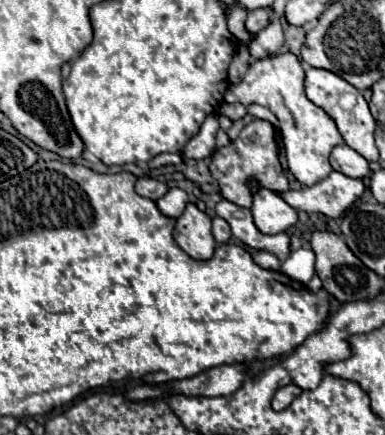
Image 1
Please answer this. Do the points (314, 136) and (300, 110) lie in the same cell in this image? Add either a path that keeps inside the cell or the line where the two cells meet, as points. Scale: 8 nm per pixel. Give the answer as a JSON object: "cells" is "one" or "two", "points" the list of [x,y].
{"cells":"one","points":[[305,124]]}

